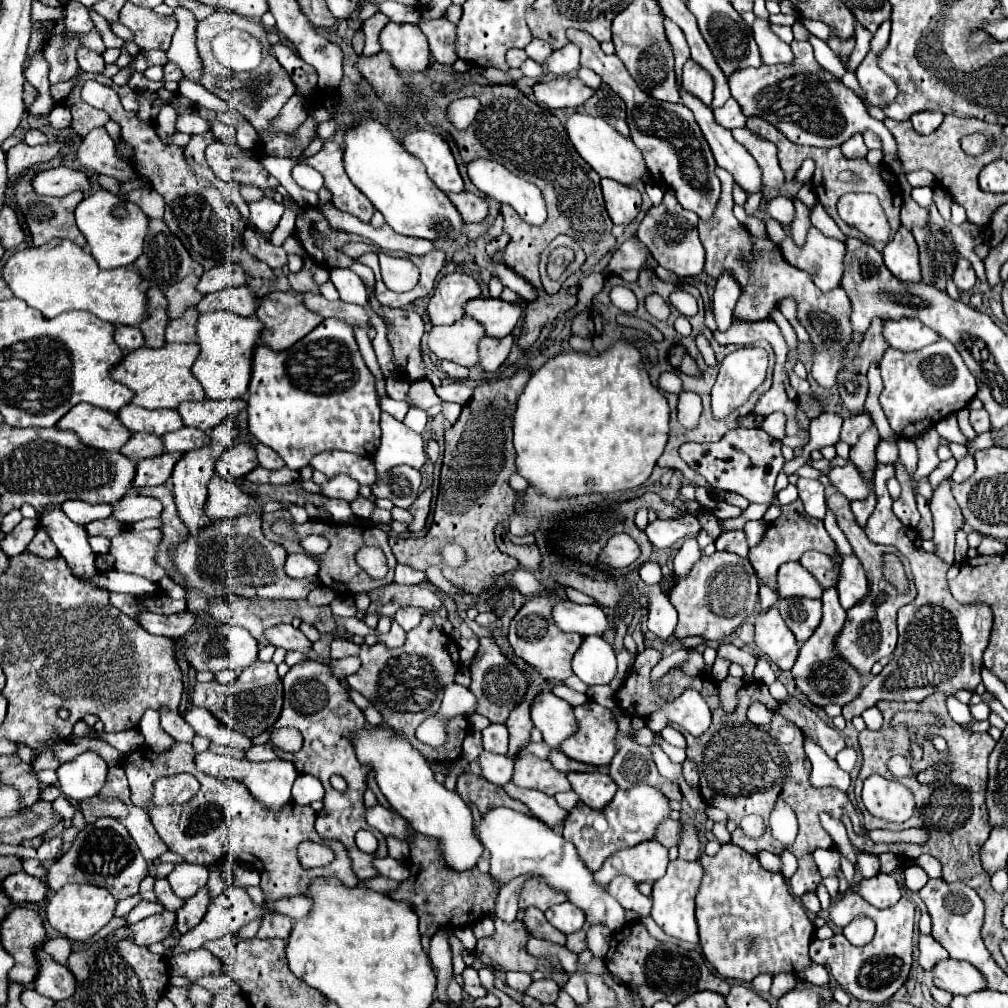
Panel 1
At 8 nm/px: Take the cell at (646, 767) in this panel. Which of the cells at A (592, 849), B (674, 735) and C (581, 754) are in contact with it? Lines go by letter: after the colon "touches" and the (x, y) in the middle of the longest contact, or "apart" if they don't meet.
A: touches (647, 784)
B: apart
C: touches (616, 749)

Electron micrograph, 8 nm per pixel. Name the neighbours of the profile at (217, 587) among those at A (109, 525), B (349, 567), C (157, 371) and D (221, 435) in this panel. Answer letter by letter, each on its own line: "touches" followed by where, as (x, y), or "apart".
A: apart
B: touches (285, 549)
C: apart
D: touches (202, 528)

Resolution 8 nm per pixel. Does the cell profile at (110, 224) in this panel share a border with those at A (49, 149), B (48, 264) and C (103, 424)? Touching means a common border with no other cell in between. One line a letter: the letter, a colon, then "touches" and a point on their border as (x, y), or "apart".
A: apart
B: touches (100, 266)
C: apart

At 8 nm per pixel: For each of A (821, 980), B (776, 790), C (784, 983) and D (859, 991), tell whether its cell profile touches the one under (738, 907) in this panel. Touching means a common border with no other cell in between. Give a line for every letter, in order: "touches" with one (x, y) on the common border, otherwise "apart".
A: touches (803, 973)
B: touches (741, 847)
C: touches (789, 974)
D: touches (808, 951)

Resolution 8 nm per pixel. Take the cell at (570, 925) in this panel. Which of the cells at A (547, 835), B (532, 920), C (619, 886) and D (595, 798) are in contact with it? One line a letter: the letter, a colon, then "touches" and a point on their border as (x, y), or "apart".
A: touches (579, 908)
B: touches (553, 924)
C: apart
D: apart

